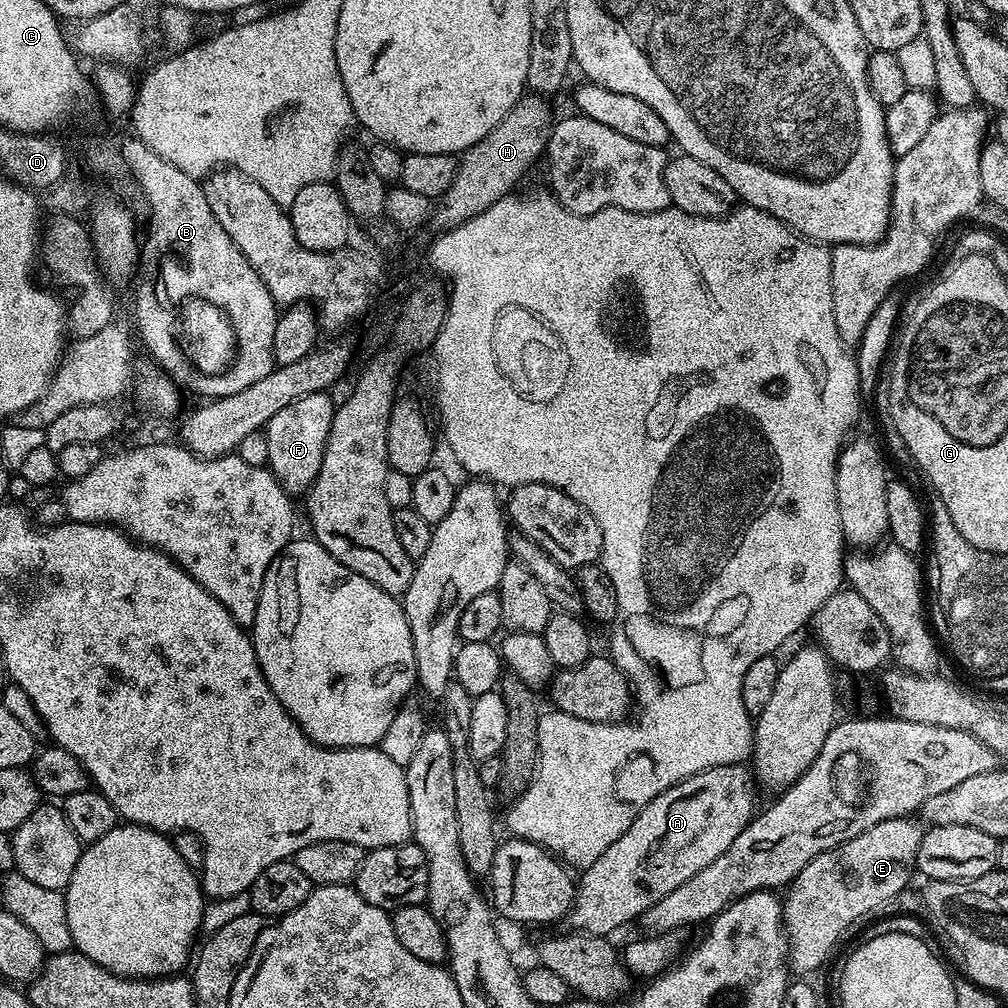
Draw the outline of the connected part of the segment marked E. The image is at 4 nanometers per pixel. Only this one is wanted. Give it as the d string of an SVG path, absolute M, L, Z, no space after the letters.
M899 816L870 826L858 838L815 856L787 885L788 897L782 900L784 935L788 937L788 962L793 973L818 971L835 950L840 935L855 920L890 903L907 886L908 879L914 876L918 846L925 833L914 821Z

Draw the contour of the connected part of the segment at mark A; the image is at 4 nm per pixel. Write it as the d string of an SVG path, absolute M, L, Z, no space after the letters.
M731 764L730 766L714 766L705 772L694 774L674 786L670 786L654 802L650 802L630 822L630 830L618 838L588 868L579 873L576 885L576 897L572 899L572 908L566 920L572 923L571 927L578 932L587 932L590 936L611 937L611 932L619 930L623 924L639 921L642 913L654 902L666 898L670 890L678 890L686 878L694 878L698 870L703 870L730 847L730 842L742 834L742 830L750 823L752 817L757 815L756 792L758 785L753 773L744 764Z

